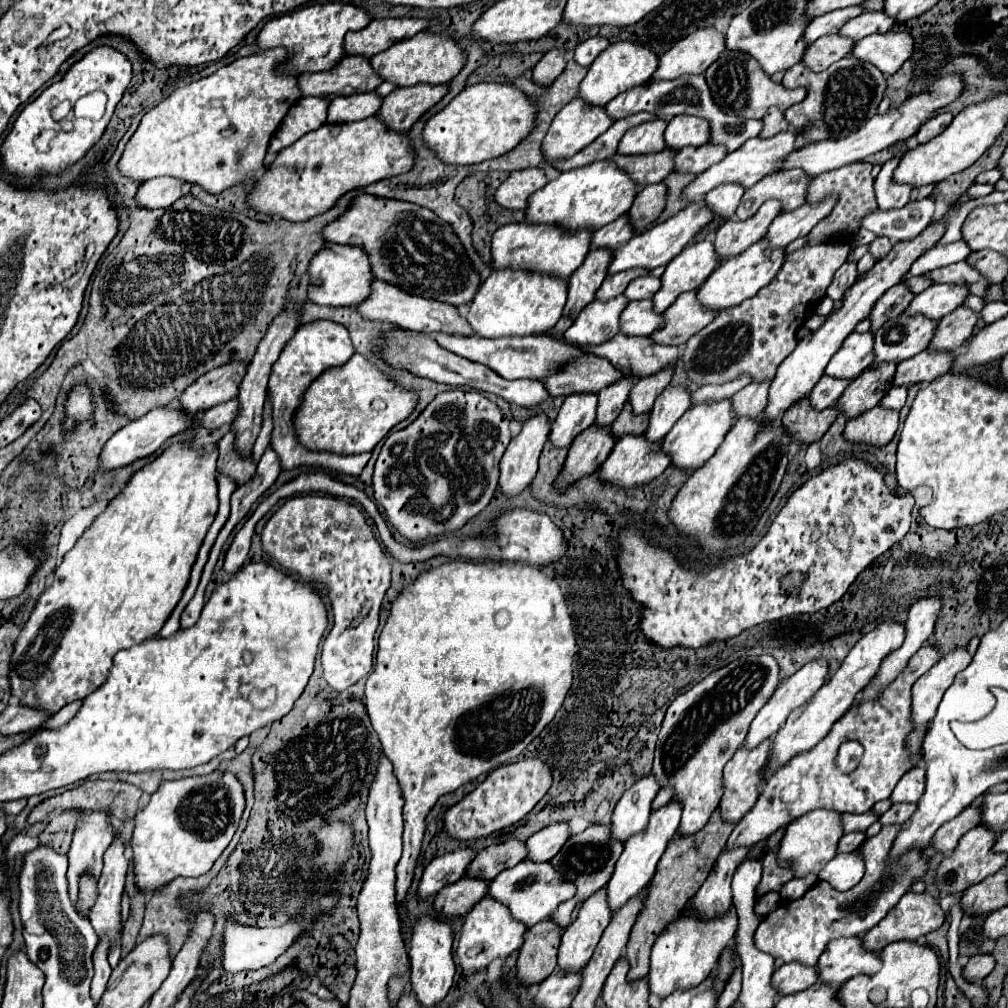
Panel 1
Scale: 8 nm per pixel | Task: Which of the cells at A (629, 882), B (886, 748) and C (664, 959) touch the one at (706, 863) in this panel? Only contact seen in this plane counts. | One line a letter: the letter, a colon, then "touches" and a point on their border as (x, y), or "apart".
A: touches (658, 861)
B: touches (728, 837)
C: touches (658, 937)

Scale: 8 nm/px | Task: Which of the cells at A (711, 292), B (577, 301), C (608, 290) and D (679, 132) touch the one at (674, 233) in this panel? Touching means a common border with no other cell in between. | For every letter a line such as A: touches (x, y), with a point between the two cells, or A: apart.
A: apart
B: touches (609, 262)
C: touches (628, 269)
D: apart

